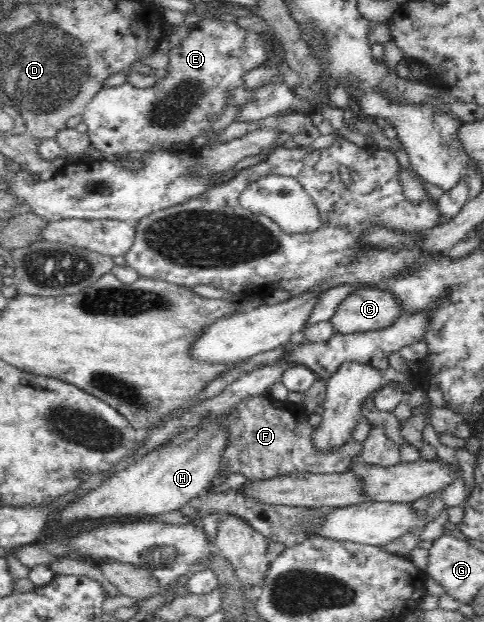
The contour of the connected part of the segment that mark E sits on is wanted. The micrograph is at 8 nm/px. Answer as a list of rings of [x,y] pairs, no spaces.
[[[203,19],[198,21],[197,23],[193,23],[190,25],[190,35],[184,39],[184,41],[180,41],[176,47],[172,47],[169,51],[169,63],[166,67],[167,74],[159,79],[156,85],[152,85],[152,87],[134,87],[130,82],[126,81],[120,86],[113,86],[108,88],[102,88],[93,98],[90,103],[86,106],[85,112],[83,113],[83,122],[87,125],[87,134],[90,138],[91,147],[94,149],[98,149],[98,151],[102,151],[104,155],[106,155],[108,160],[114,161],[115,163],[123,165],[126,169],[132,170],[140,170],[140,167],[143,165],[143,161],[141,160],[120,160],[120,155],[124,155],[124,153],[134,153],[134,151],[141,151],[146,153],[146,151],[152,151],[154,145],[161,145],[162,143],[169,143],[171,145],[179,145],[179,146],[187,146],[192,148],[192,144],[189,144],[193,138],[203,139],[208,131],[211,129],[211,125],[214,122],[212,119],[209,119],[209,116],[213,113],[222,113],[222,109],[224,109],[226,103],[227,91],[232,89],[233,87],[243,86],[243,77],[250,71],[251,69],[256,69],[262,65],[269,65],[274,60],[274,49],[278,46],[277,43],[272,41],[269,35],[264,35],[260,33],[256,33],[253,31],[249,31],[244,29],[236,22],[226,22],[217,19]]]

